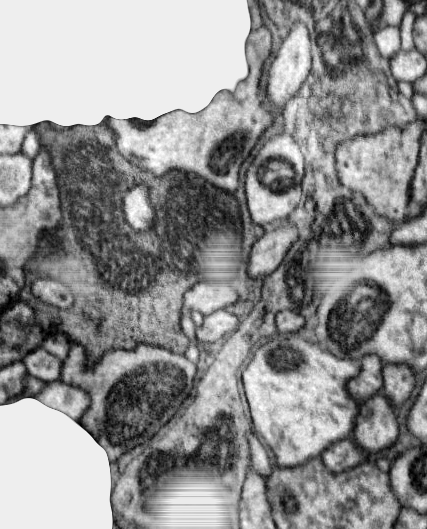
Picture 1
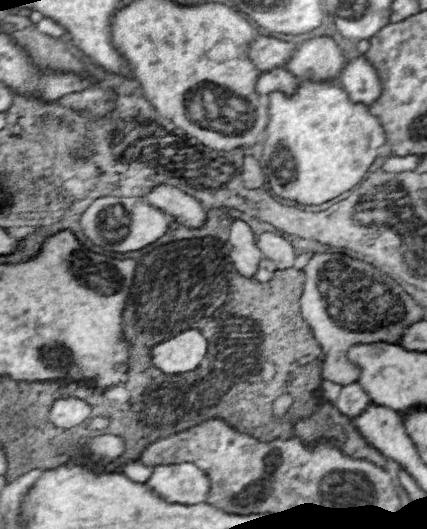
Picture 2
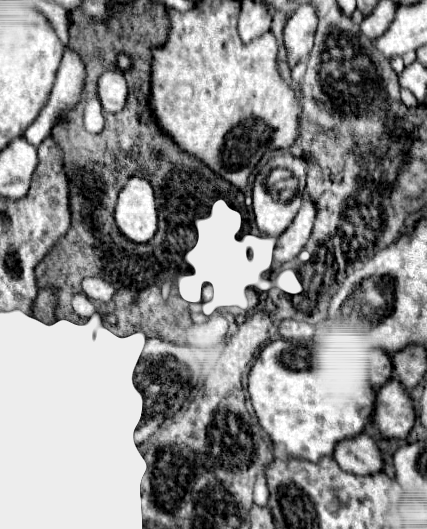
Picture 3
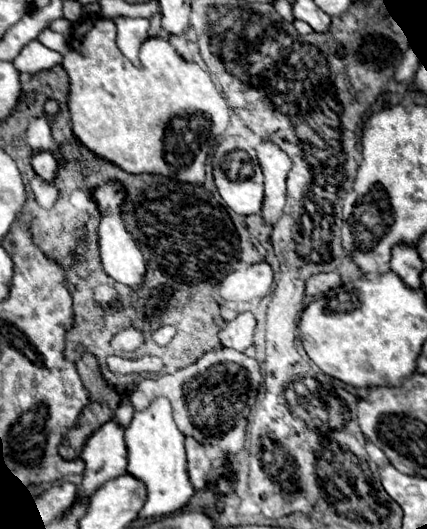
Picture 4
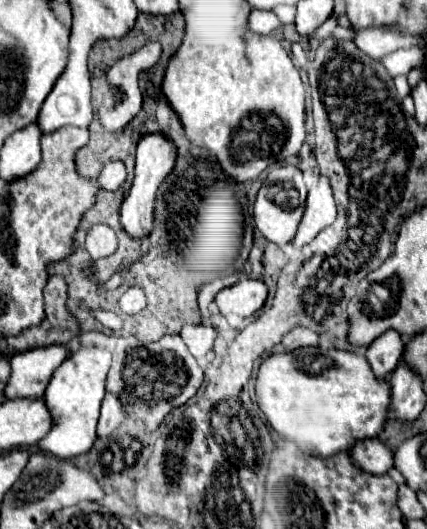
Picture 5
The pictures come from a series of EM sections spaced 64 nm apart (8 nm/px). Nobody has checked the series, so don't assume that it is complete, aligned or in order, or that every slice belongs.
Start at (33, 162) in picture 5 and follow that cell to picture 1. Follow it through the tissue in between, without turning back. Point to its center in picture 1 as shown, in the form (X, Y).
(10, 179)

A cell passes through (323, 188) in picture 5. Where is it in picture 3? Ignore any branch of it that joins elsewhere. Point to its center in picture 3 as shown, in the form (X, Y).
(291, 243)

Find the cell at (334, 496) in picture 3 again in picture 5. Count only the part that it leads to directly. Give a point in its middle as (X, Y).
(325, 509)

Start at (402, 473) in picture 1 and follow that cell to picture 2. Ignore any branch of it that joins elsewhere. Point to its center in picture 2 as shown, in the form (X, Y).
(350, 0)

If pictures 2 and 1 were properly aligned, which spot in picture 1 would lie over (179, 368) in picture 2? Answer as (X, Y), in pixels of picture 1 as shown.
(123, 204)

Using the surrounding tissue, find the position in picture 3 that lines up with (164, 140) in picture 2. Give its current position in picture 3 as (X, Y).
(347, 249)

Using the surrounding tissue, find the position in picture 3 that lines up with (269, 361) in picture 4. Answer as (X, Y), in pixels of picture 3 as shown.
(214, 376)

